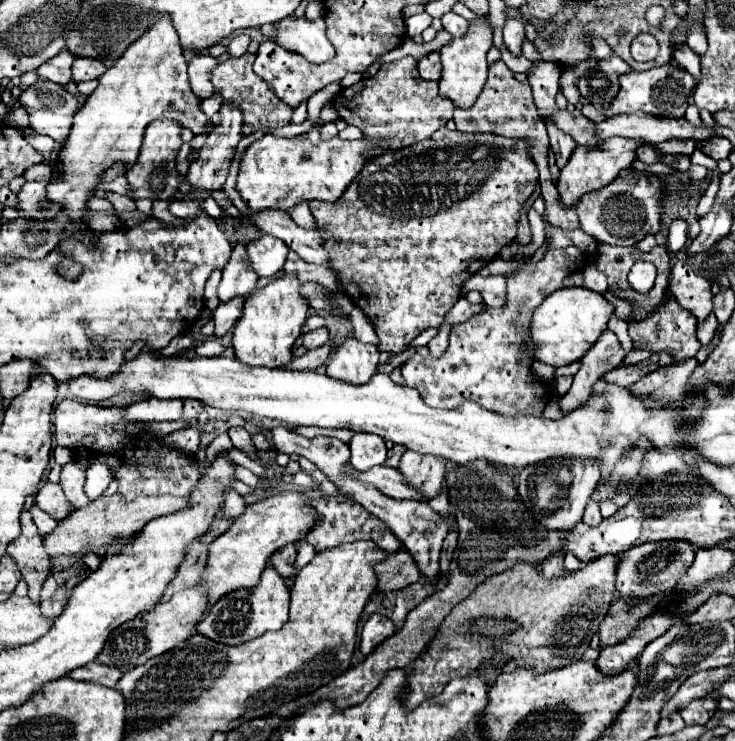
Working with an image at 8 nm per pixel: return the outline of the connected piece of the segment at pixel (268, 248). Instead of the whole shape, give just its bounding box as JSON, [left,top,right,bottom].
[249,235,289,277]

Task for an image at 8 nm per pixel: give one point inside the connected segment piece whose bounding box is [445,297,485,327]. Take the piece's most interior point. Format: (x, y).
(462, 310)

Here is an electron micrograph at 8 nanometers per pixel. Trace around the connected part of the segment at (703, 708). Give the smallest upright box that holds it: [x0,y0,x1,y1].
[681,699,717,725]

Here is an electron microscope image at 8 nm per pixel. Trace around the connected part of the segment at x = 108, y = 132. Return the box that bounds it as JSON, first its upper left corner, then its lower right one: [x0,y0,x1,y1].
[47,13,209,227]

